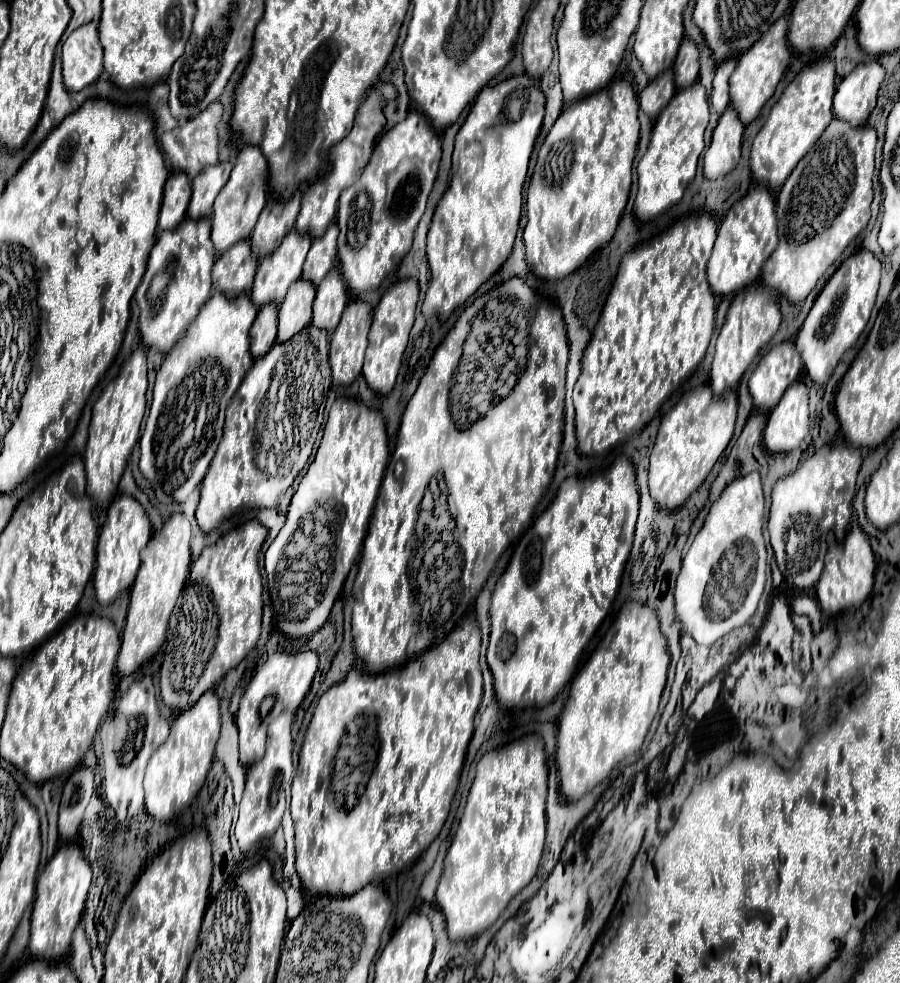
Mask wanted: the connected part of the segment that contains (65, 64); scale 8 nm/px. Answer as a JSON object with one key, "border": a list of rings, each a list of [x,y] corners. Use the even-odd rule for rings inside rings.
{"border":[[[98,23],[78,27],[62,47],[62,79],[68,91],[80,91],[92,85],[102,73],[102,45],[98,41]]]}

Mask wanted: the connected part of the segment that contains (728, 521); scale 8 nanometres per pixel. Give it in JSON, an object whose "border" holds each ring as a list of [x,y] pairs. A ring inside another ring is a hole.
{"border":[[[748,473],[728,483],[716,505],[712,505],[706,515],[704,527],[682,561],[674,591],[676,621],[698,645],[712,645],[728,631],[746,625],[754,615],[766,583],[768,553],[762,525],[764,491],[758,473]]]}

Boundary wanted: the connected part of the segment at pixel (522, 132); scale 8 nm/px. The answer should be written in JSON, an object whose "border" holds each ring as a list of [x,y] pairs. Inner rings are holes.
{"border":[[[528,75],[510,77],[494,87],[484,87],[480,97],[476,97],[464,125],[456,135],[456,147],[452,155],[452,169],[450,169],[450,183],[444,191],[442,199],[432,217],[432,225],[428,231],[428,267],[430,267],[430,287],[426,291],[426,299],[422,305],[424,317],[438,315],[440,321],[446,321],[450,313],[464,305],[476,289],[492,277],[504,261],[512,253],[512,245],[518,231],[520,221],[520,205],[522,205],[522,187],[530,163],[530,155],[536,143],[536,137],[542,127],[544,119],[544,93]],[[478,247],[486,249],[486,263],[482,269],[476,269],[474,253]]]}

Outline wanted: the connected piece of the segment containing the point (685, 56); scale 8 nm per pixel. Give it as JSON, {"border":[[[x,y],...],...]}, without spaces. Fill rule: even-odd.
{"border":[[[684,39],[674,63],[674,77],[676,77],[676,87],[684,89],[690,87],[698,81],[698,49],[694,45],[694,41]]]}

